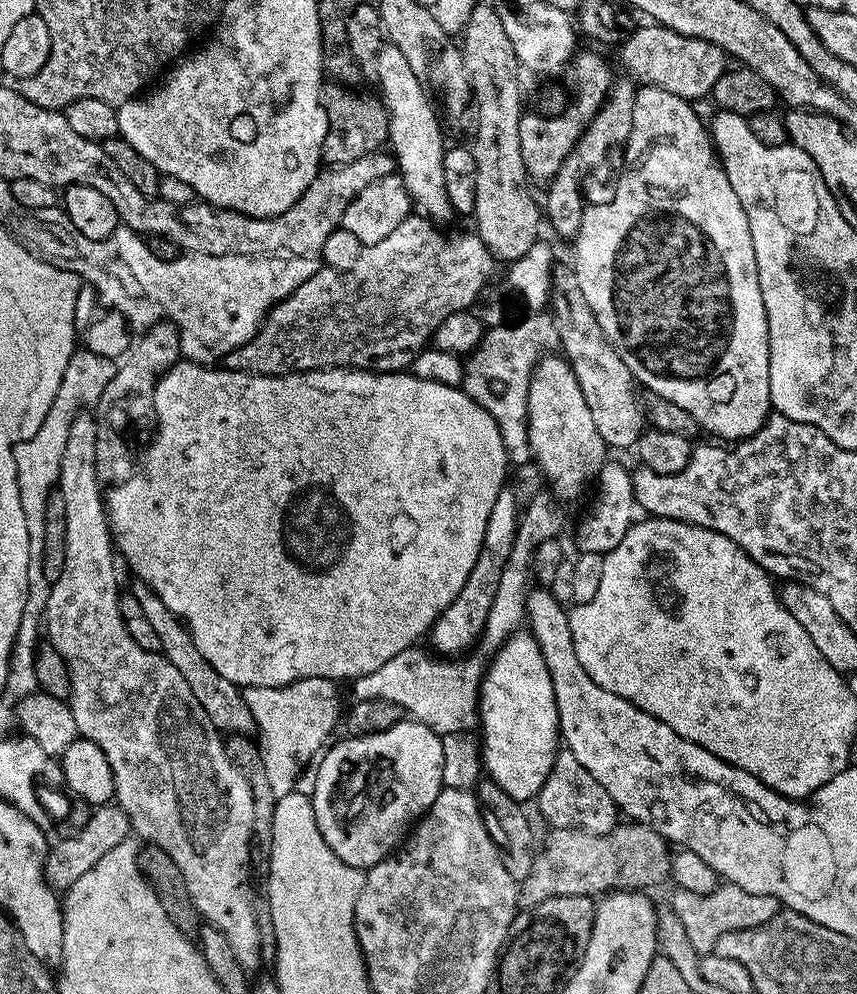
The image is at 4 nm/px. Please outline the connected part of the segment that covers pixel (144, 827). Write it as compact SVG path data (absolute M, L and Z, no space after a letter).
M88 414L77 416L75 422L70 426L70 434L66 436L66 451L62 453L58 490L62 494L62 502L66 502L66 542L64 543L66 563L62 565L62 574L58 574L58 582L51 584L50 598L46 602L43 619L43 623L46 625L46 640L53 644L57 648L58 654L65 659L70 686L72 687L70 703L76 723L76 731L83 739L94 742L94 746L98 746L98 750L102 750L102 754L106 754L106 762L110 762L110 770L114 774L114 790L116 791L114 800L121 810L128 815L131 831L144 844L153 844L158 846L158 850L166 850L166 854L170 854L174 866L178 866L178 870L182 870L182 882L186 882L186 890L190 894L194 906L200 911L201 917L207 923L213 924L218 930L222 930L222 934L226 934L238 962L244 967L245 972L252 974L257 971L255 968L261 967L262 964L260 939L258 938L258 918L254 910L254 891L252 892L254 876L248 863L250 842L252 841L252 823L254 822L254 798L250 794L250 786L246 782L246 778L242 778L242 774L230 762L230 758L226 758L221 733L217 732L214 722L210 722L210 718L206 718L206 710L202 710L202 705L198 703L198 698L194 698L190 685L182 678L180 671L164 657L163 652L151 652L142 646L138 646L138 642L134 642L134 638L130 638L130 630L126 630L124 619L120 613L122 589L120 589L119 582L116 581L116 564L112 561L114 537L108 526L106 502L102 497L102 481L96 473L96 459L98 458L98 430L96 425L97 421L91 420Z

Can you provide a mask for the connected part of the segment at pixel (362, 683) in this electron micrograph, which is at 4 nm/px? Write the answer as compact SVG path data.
M487 626L483 627L479 640L465 656L443 658L432 655L413 646L390 658L383 666L378 666L370 674L353 681L353 697L366 701L383 698L395 702L421 724L443 735L450 732L471 731L479 721L480 683L484 676L476 676L482 664L489 664L482 646L488 636Z

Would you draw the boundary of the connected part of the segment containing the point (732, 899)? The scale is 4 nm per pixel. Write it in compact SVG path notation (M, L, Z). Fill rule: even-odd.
M727 882L721 883L720 887L710 894L690 894L690 890L681 888L676 888L673 893L670 906L682 921L686 938L690 938L690 942L700 954L711 953L722 934L730 930L762 926L782 910L778 898L770 898L766 894L750 894L750 890L742 890L742 886Z

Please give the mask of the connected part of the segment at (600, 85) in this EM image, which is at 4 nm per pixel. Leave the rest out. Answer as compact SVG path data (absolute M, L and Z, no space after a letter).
M581 51L567 65L566 73L572 80L580 80L576 88L576 97L565 103L564 109L555 114L543 114L525 111L518 122L518 146L522 146L522 162L526 166L529 177L536 180L540 186L546 186L556 177L562 162L574 150L574 146L584 133L584 127L598 114L598 110L604 104L608 96L608 89L614 79L614 73L608 69L608 64L600 56L592 52Z

